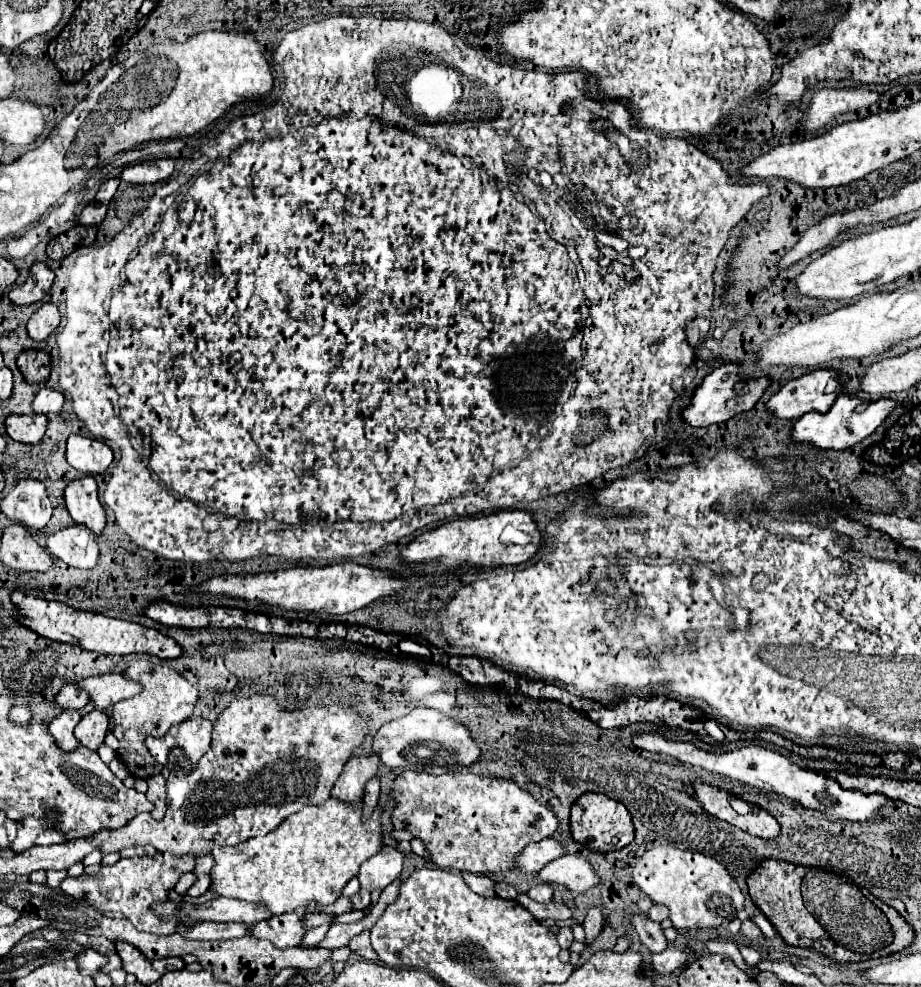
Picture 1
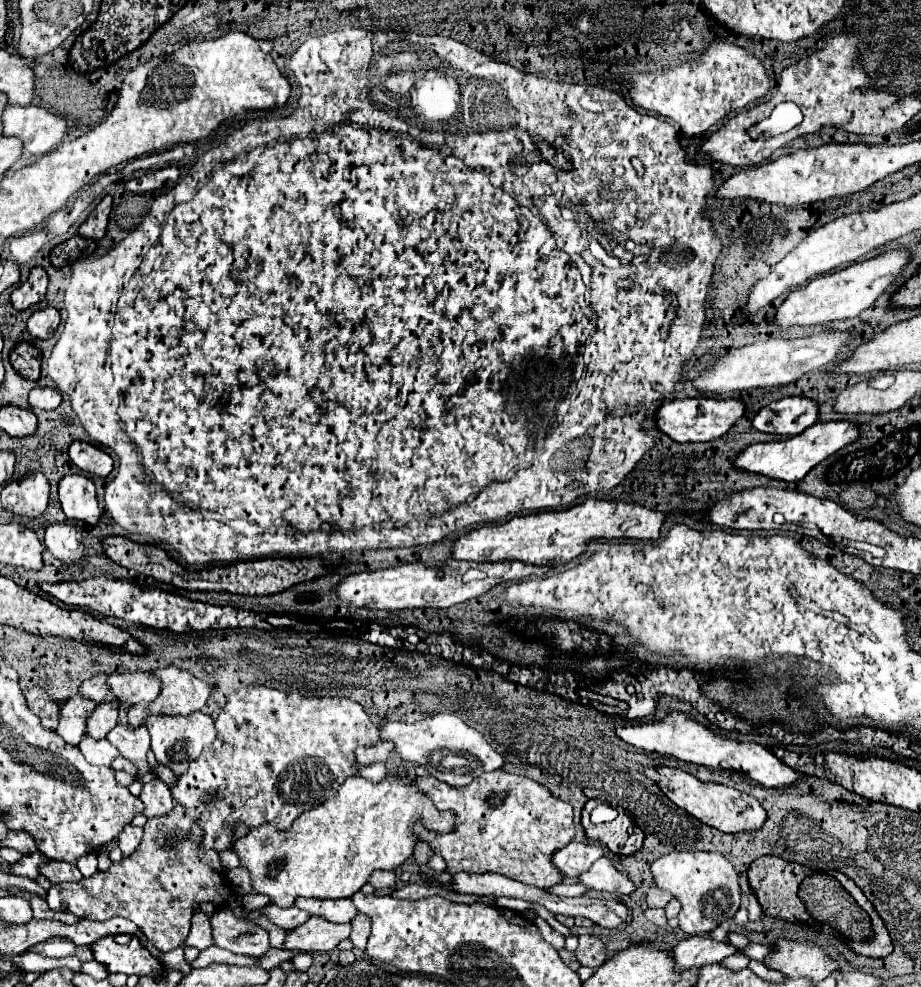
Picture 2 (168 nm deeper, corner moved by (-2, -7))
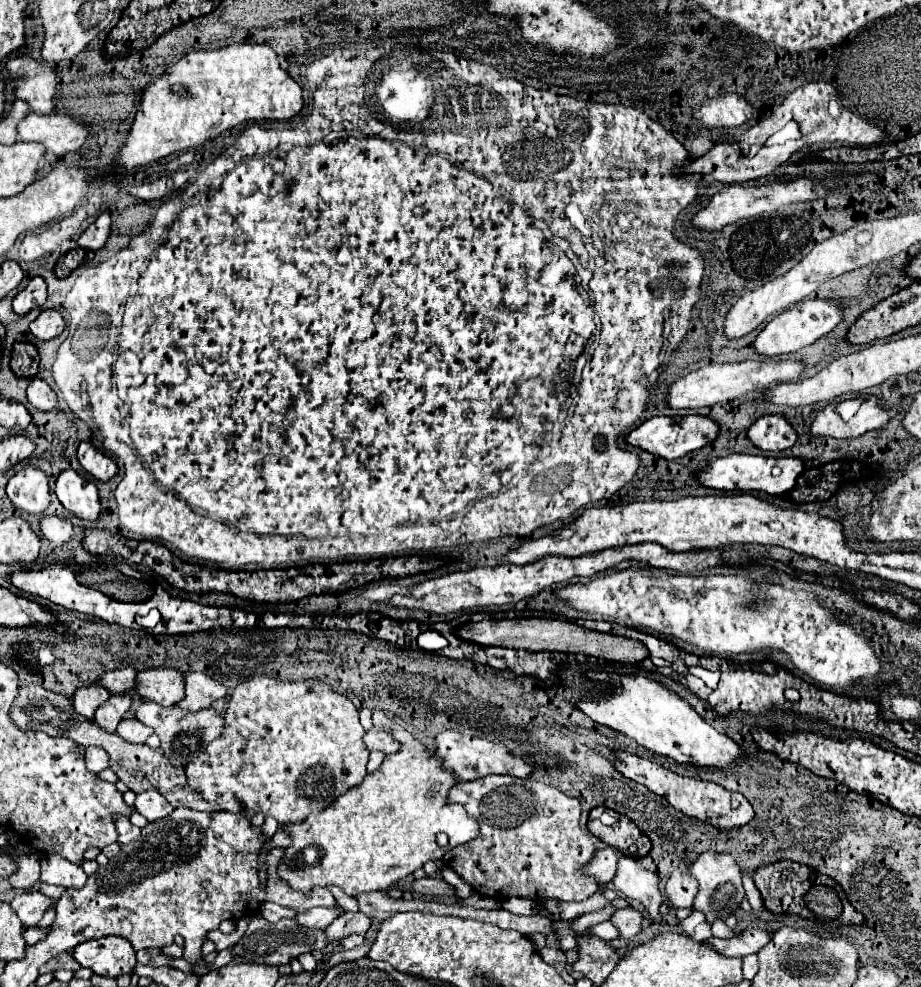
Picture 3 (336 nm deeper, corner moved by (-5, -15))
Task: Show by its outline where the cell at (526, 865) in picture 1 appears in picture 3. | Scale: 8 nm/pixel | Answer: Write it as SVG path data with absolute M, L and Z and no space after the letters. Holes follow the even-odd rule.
M613 848L599 850L593 858L593 862L585 868L585 872L595 876L601 886L607 886L613 880L613 876L617 874L617 860L619 860L619 856Z

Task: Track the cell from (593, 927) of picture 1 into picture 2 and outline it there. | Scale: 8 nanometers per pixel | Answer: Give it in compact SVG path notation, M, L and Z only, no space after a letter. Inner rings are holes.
M582 934L578 936L578 948L576 948L576 958L582 966L590 966L590 968L598 968L604 960L606 960L606 946L600 938L590 936L590 934Z

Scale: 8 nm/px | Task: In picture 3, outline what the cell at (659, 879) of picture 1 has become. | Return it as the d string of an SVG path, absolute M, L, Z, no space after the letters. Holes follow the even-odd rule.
M705 852L691 866L691 874L699 882L699 892L695 896L693 908L701 910L707 916L707 922L713 922L715 918L727 918L731 912L739 910L745 890L741 884L741 870L739 870L737 862L733 860L733 856L719 854L719 852Z

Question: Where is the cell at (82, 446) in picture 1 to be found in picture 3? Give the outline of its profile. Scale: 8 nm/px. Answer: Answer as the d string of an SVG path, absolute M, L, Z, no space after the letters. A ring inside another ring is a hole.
M91 442L79 444L77 458L81 466L101 482L107 482L117 474L117 462L109 458L105 452L101 452L99 448L95 448Z

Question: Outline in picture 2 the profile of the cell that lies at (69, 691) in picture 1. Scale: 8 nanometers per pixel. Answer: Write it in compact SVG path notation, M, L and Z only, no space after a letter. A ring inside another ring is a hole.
M94 676L86 682L80 684L80 690L78 690L82 696L86 696L88 700L94 700L96 704L102 704L106 694L108 694L108 686L106 686L106 676Z

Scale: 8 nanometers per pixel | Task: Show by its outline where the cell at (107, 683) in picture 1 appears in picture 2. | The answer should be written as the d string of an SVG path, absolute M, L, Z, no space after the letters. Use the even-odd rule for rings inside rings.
M134 672L134 674L116 674L108 676L110 690L114 692L120 704L138 704L138 702L152 702L158 692L160 684L148 672Z

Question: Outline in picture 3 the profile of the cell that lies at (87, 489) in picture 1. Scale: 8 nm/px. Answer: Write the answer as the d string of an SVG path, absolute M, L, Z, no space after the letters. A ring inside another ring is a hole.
M63 470L55 480L55 494L61 504L83 520L97 520L101 512L97 486L75 470Z

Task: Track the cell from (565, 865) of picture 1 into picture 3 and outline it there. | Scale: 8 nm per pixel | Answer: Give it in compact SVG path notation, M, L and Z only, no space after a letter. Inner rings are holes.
M621 856L617 876L609 886L629 900L639 900L649 912L651 922L661 924L659 906L663 904L665 896L659 888L659 876L655 872L641 868L635 858Z

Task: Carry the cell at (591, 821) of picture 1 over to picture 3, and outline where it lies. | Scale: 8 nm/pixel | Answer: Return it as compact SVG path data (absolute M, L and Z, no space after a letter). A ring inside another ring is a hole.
M621 816L613 826L605 826L599 820L589 820L589 828L597 838L625 856L641 858L651 850L651 840L627 816Z

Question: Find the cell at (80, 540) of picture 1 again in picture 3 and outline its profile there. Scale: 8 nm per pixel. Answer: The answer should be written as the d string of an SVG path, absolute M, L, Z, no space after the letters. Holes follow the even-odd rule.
M51 514L51 516L41 516L41 532L43 532L43 536L47 540L55 542L57 546L61 546L61 544L71 540L73 526L71 526L69 520Z

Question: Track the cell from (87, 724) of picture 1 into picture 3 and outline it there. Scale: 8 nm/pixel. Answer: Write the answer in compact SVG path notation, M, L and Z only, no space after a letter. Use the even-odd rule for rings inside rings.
M111 694L111 698L105 704L101 704L101 708L97 708L95 722L107 732L115 732L119 720L125 716L131 702L131 694Z

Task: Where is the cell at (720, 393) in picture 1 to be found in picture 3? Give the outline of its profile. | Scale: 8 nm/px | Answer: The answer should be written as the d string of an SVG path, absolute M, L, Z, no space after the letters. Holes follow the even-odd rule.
M653 416L653 418L647 418L633 432L629 432L625 442L631 444L633 448L645 450L653 456L659 456L665 460L675 460L675 458L681 458L693 450L699 450L699 448L711 444L717 438L717 434L719 434L719 426L707 416L675 416L675 418Z

